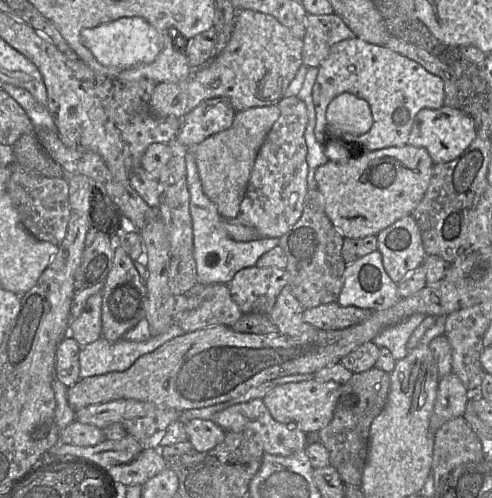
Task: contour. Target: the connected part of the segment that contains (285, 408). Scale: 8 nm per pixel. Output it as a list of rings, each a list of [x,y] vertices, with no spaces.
[[[311,379],[277,386],[262,400],[275,421],[310,433],[319,432],[331,422],[340,393],[341,385],[334,381],[324,383]]]

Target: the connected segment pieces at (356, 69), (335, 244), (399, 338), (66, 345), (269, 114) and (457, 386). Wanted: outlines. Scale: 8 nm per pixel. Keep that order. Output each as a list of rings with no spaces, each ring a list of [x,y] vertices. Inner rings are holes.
[[[353,37],[349,39],[342,40],[340,42],[337,42],[334,44],[329,51],[329,54],[327,57],[321,62],[320,66],[318,67],[318,74],[315,80],[315,83],[313,85],[312,89],[312,99],[313,99],[313,104],[315,107],[315,113],[316,113],[316,125],[315,125],[315,130],[317,129],[317,126],[323,126],[323,130],[326,131],[327,128],[327,120],[326,120],[326,110],[329,105],[329,103],[339,94],[348,92],[357,95],[358,97],[366,100],[370,106],[371,112],[372,112],[372,127],[370,130],[360,136],[357,136],[357,138],[354,138],[354,140],[344,140],[342,138],[338,138],[332,133],[327,133],[325,134],[325,137],[333,143],[336,144],[346,144],[347,146],[354,146],[354,147],[363,147],[361,150],[360,148],[357,148],[357,152],[354,152],[356,154],[362,153],[362,152],[368,152],[368,151],[375,151],[378,149],[383,149],[387,147],[401,147],[407,144],[408,138],[412,129],[412,125],[415,119],[416,114],[423,108],[430,108],[430,109],[439,109],[442,106],[444,106],[444,83],[442,79],[430,72],[428,72],[424,67],[422,67],[419,63],[387,48],[384,45],[375,45],[368,43],[358,37]]]
[[[308,189],[300,219],[279,239],[279,246],[287,257],[288,286],[305,310],[337,302],[347,265],[341,254],[343,240],[344,237],[325,213],[321,193]]]
[[[413,314],[403,321],[383,329],[372,342],[379,348],[388,349],[396,361],[403,359],[409,352],[407,342],[410,336],[425,316]]]
[[[65,337],[56,351],[55,377],[67,388],[80,380],[80,346],[72,337]]]
[[[277,104],[238,111],[230,128],[216,133],[193,148],[203,191],[215,203],[222,217],[237,218],[258,151],[280,116]]]
[[[449,373],[440,379],[429,429],[433,435],[448,420],[463,417],[471,394],[460,379]]]

